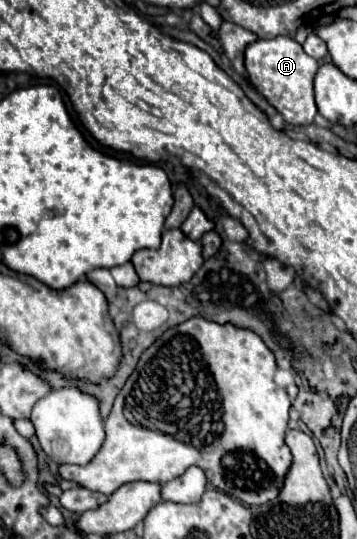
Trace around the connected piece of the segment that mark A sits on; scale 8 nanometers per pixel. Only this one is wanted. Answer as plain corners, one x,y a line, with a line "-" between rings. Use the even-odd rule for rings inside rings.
274,37
274,39
258,39
246,49
246,71
252,87
260,91
270,105
284,115
290,125
310,125
316,117
314,89
312,81
320,67
316,59
304,53
302,45
298,45
292,37

